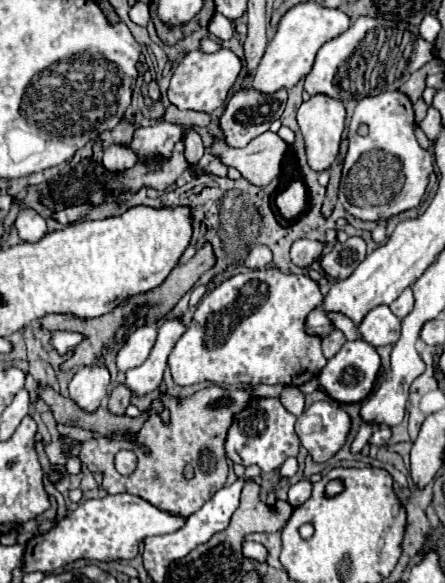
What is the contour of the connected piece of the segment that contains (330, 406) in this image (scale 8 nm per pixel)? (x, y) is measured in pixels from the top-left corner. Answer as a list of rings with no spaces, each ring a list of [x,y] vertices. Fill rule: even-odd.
[[[314,402],[296,422],[296,434],[314,462],[326,462],[340,452],[350,434],[352,420],[336,402]],[[306,420],[312,420],[306,426]]]

